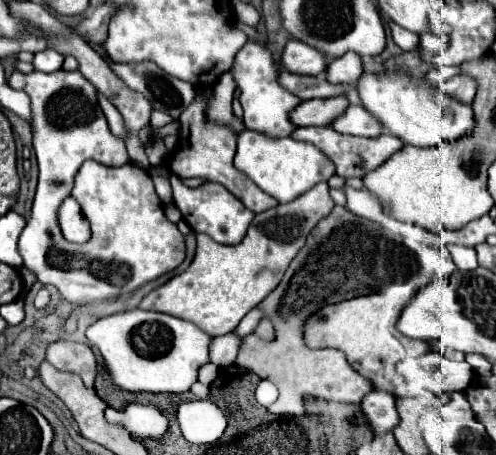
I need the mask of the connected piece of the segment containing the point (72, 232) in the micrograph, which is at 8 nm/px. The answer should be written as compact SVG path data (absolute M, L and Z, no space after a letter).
M65 198L65 202L61 204L59 208L59 224L61 224L61 230L63 230L63 236L69 240L69 242L89 242L91 238L91 228L89 228L89 222L87 218L83 216L81 212L81 206L77 204L75 198Z

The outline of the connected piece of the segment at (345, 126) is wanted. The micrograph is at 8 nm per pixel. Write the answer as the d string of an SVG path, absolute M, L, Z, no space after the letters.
M349 104L347 110L335 118L335 122L331 122L333 130L339 130L341 134L351 134L351 136L379 136L383 130L377 124L377 120L361 106L353 106Z

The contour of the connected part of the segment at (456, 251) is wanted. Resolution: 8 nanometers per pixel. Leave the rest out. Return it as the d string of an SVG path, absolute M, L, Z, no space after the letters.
M449 246L447 250L449 250L449 254L451 254L451 258L459 270L475 270L477 268L477 256L475 256L473 248Z

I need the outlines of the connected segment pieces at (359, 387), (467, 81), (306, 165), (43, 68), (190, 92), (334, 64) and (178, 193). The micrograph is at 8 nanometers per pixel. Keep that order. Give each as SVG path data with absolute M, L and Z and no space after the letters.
M335 206L333 212L327 218L323 218L311 230L305 246L299 250L299 254L289 264L281 284L259 304L259 308L263 308L265 316L271 320L271 324L275 328L275 340L261 340L257 334L245 336L235 364L243 370L257 374L261 380L273 382L279 388L278 399L268 408L276 416L297 417L305 415L303 396L315 396L315 398L327 400L327 402L359 404L365 398L365 394L371 392L371 384L361 374L351 370L343 352L307 348L303 344L303 322L309 318L309 314L317 312L325 304L335 304L335 302L343 302L343 300L349 300L349 298L375 294L375 292L383 290L385 286L393 284L393 280L397 284L403 284L409 274L411 274L413 286L421 288L423 284L429 282L425 276L435 276L435 274L441 274L441 272L451 274L453 270L451 270L451 262L437 248L425 246L425 244L419 244L419 242L413 244L411 246L411 268L409 268L409 248L405 244L401 244L399 238L395 238L395 250L393 250L393 236L389 232L385 232L381 226L377 228L377 224L371 222L371 220L365 220L365 218L351 214L343 206Z
M453 76L445 84L441 84L443 94L451 94L451 98L459 98L459 102L469 102L475 96L475 82L467 76Z
M243 130L237 136L235 166L245 172L265 194L271 194L277 202L291 202L315 184L327 182L335 174L333 162L313 144L297 142L293 138L271 138L255 130Z
M47 48L47 50L41 50L41 52L35 54L33 66L35 66L35 70L39 70L39 72L55 72L55 70L61 70L61 66L63 66L63 56L61 56L57 50Z
M153 62L143 64L111 64L115 74L135 92L141 92L155 110L167 112L175 120L195 102L197 88L191 82L171 78Z
M349 52L343 58L335 58L327 64L325 80L329 84L353 84L359 80L361 74L363 74L363 70L361 70L359 56Z
M171 176L169 182L173 188L173 204L181 210L183 220L193 232L203 232L219 244L239 244L243 240L253 212L247 210L227 188L213 182L207 182L199 188L187 188L177 176Z

